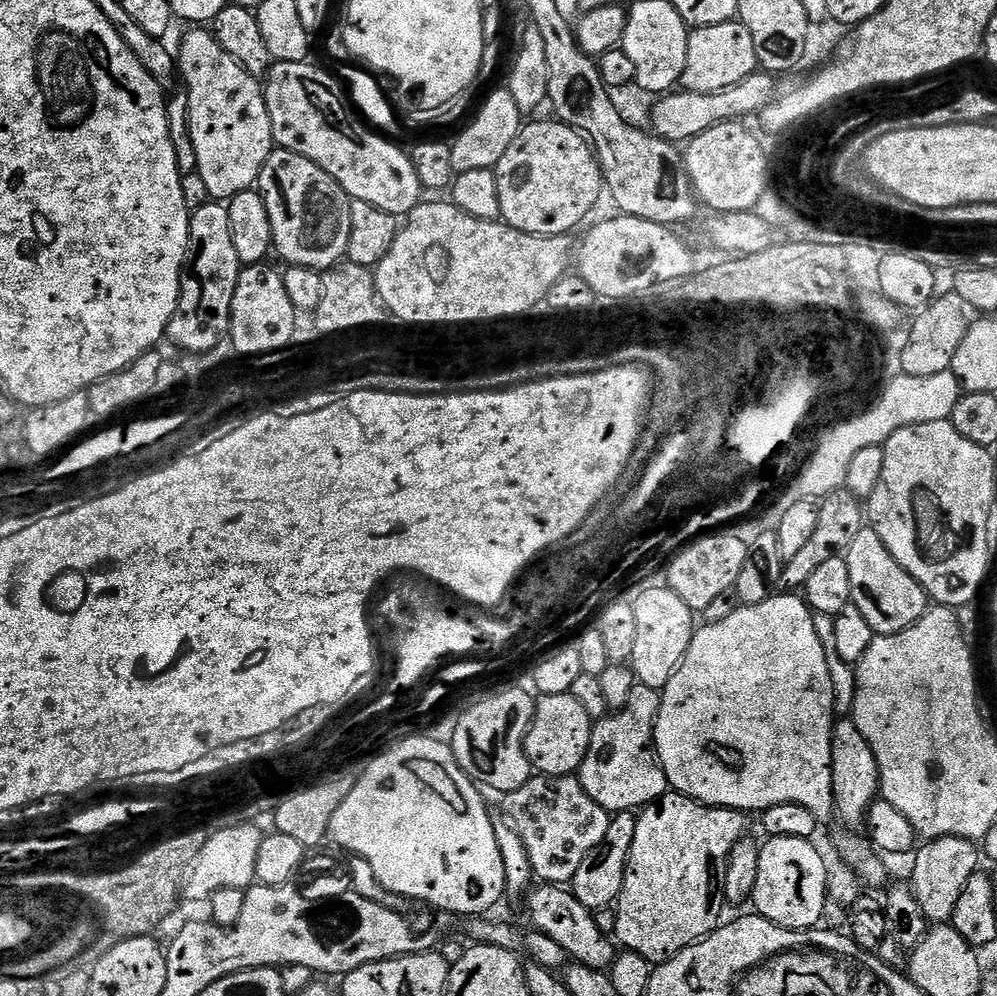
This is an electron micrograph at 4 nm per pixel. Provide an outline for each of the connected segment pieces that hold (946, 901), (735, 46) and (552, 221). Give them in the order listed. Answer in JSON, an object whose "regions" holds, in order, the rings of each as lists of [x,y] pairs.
{"regions":[[[[947,836],[941,840],[921,843],[915,849],[915,856],[910,887],[916,896],[918,906],[922,906],[922,914],[932,924],[951,921],[954,906],[958,904],[958,897],[962,894],[966,882],[970,882],[972,875],[981,867],[981,849],[971,840]]],[[[736,20],[722,22],[718,26],[702,26],[693,28],[688,33],[688,49],[686,50],[686,70],[682,70],[679,87],[694,94],[714,94],[718,90],[726,90],[726,86],[738,86],[746,77],[757,71],[754,38],[750,38],[750,30]]],[[[549,118],[550,120],[536,120],[533,124],[525,123],[523,127],[521,127],[520,132],[514,138],[514,142],[510,142],[510,150],[506,150],[506,154],[502,154],[502,158],[496,163],[496,167],[494,169],[496,177],[498,178],[498,202],[500,203],[500,214],[503,220],[503,223],[509,224],[511,228],[514,230],[522,230],[526,234],[534,234],[535,236],[562,236],[568,233],[571,233],[571,228],[576,228],[580,223],[583,222],[584,219],[588,216],[588,211],[591,210],[592,207],[596,204],[596,199],[599,198],[600,192],[602,196],[602,189],[605,187],[604,185],[604,177],[601,176],[600,164],[596,159],[596,153],[593,151],[593,147],[591,143],[583,135],[573,129],[571,126],[566,125],[564,123],[560,123],[556,118]]]]}

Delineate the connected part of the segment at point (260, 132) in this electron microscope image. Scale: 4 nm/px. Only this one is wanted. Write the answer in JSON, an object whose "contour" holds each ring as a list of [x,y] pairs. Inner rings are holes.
{"contour":[[[196,26],[184,36],[178,48],[178,76],[184,80],[183,91],[188,95],[188,122],[194,153],[197,154],[196,171],[206,182],[212,200],[227,202],[240,192],[247,192],[260,179],[260,172],[268,155],[274,150],[270,114],[266,110],[266,98],[261,81],[252,76],[236,59],[216,41],[215,35],[203,27]]]}

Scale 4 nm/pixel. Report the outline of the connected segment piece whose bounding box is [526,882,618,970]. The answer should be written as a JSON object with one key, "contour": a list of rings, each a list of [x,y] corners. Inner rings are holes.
{"contour":[[[540,882],[529,891],[526,897],[527,904],[528,916],[532,919],[531,927],[554,938],[554,942],[562,946],[565,957],[593,970],[611,969],[612,961],[618,955],[617,945],[600,932],[595,925],[593,909],[582,906],[582,902],[578,902],[578,898],[571,890],[558,884]]]}

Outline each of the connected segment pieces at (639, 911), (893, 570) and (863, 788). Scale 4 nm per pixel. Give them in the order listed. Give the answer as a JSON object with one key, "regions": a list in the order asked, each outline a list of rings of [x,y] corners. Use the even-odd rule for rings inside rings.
{"regions":[[[[671,790],[636,816],[634,846],[628,851],[622,894],[614,905],[617,914],[614,936],[621,949],[642,954],[649,964],[659,966],[720,927],[724,871],[734,846],[745,839],[744,820],[745,813],[735,808],[710,808]]],[[[871,526],[858,530],[854,542],[850,542],[846,553],[850,570],[851,604],[862,610],[862,618],[870,622],[873,633],[877,636],[898,634],[914,622],[918,622],[930,607],[930,597],[924,587],[917,582],[886,550],[882,538]]],[[[851,718],[837,719],[832,725],[832,793],[836,803],[835,815],[838,820],[840,816],[841,822],[844,823],[841,825],[852,830],[859,829],[859,824],[861,827],[865,823],[868,807],[877,800],[879,791],[878,762],[874,758],[874,750],[870,750],[870,742],[866,742],[866,738],[862,738],[862,730],[858,730],[858,726]]]]}

